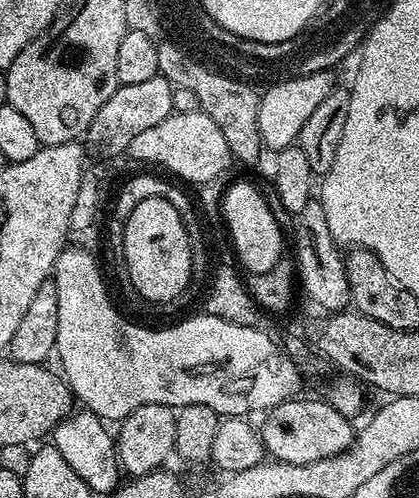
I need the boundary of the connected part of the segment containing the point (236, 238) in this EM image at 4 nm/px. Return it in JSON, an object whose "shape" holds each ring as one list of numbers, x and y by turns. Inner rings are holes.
{"shape":[[236,179,228,185,223,194,222,216,235,260,241,266,244,264,249,274,270,271,285,256,284,233,267,199,250,182]]}

